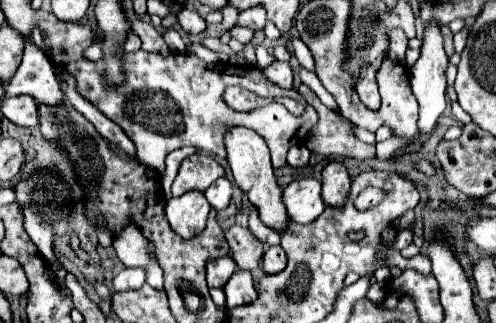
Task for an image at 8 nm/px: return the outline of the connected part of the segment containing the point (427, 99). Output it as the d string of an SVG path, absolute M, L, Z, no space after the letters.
M429 24L425 28L423 46L421 46L421 58L415 62L415 66L409 68L409 82L415 92L415 98L419 100L419 132L429 134L437 122L437 118L447 108L447 96L445 96L445 70L447 70L447 54L443 50L443 38L439 34L437 24Z

